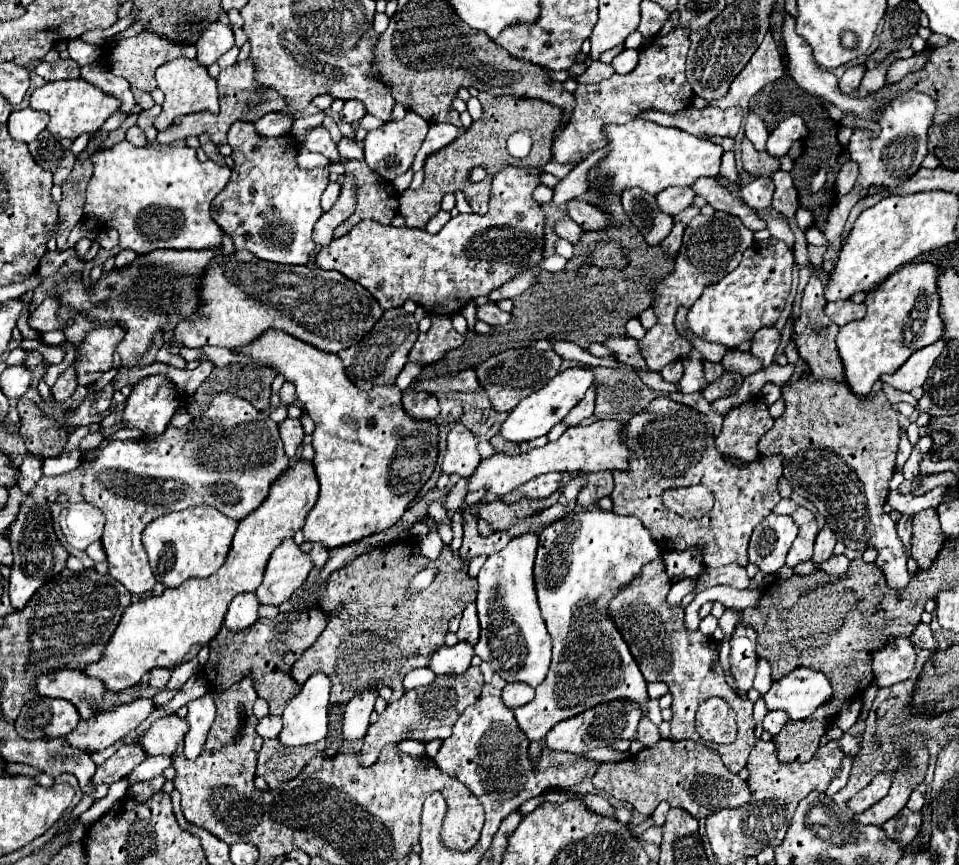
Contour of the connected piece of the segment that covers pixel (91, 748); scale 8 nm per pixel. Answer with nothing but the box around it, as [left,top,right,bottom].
[66,698,154,754]

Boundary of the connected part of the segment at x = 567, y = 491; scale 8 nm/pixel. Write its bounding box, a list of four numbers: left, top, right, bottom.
[563,478,587,500]

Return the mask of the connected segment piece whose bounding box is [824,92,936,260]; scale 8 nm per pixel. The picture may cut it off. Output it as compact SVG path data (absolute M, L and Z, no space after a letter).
M900 92L898 98L892 100L888 106L884 106L884 110L880 112L882 114L878 120L878 124L882 126L880 134L876 134L872 140L868 140L868 136L866 136L868 130L854 128L854 136L850 138L848 152L850 152L850 160L860 166L860 176L858 176L854 188L846 196L838 196L838 202L830 210L824 234L832 242L832 246L824 254L824 260L832 258L832 254L838 252L840 234L842 234L844 222L848 218L848 212L852 210L852 206L858 200L862 200L868 194L870 188L896 188L918 172L922 160L928 154L926 138L928 138L928 128L932 124L934 110L936 110L936 104L930 96L920 94L920 92Z

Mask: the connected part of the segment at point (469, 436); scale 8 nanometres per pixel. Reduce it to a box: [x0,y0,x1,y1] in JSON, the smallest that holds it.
[442,424,482,476]

